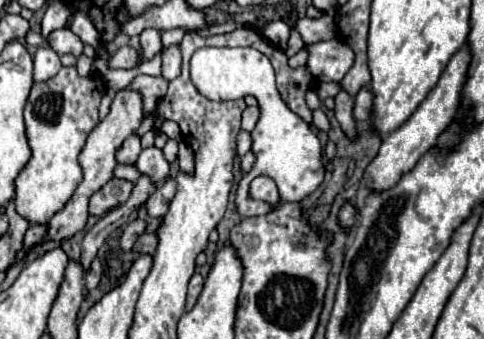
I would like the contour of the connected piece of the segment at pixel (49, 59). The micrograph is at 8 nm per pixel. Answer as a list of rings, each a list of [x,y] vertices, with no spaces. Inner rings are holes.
[[[41,46],[37,50],[37,54],[33,56],[33,64],[35,64],[35,72],[33,72],[33,78],[37,82],[43,82],[43,80],[49,80],[57,74],[57,70],[61,70],[61,60],[59,60],[59,54],[51,48],[51,46]]]

